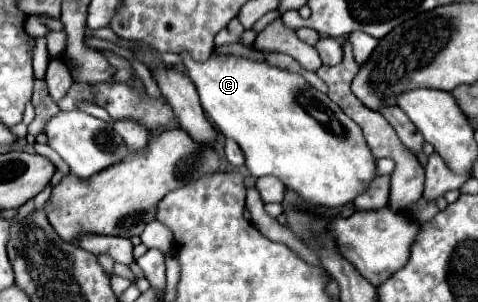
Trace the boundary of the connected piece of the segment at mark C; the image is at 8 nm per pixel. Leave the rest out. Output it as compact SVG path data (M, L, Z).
M182 51L180 57L188 77L196 85L208 119L224 137L230 137L240 145L246 155L246 167L254 177L274 175L286 189L296 191L302 199L314 205L342 207L364 193L368 183L378 175L362 129L328 95L316 91L300 73L288 73L268 61L230 53L214 53L206 61L194 61L186 51Z

